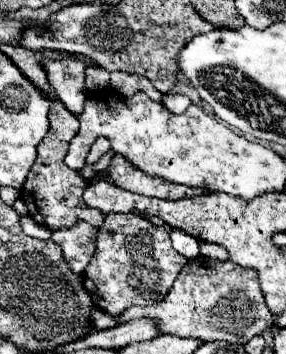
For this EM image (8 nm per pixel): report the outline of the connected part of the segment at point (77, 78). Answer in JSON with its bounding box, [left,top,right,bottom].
[44,60,86,116]

